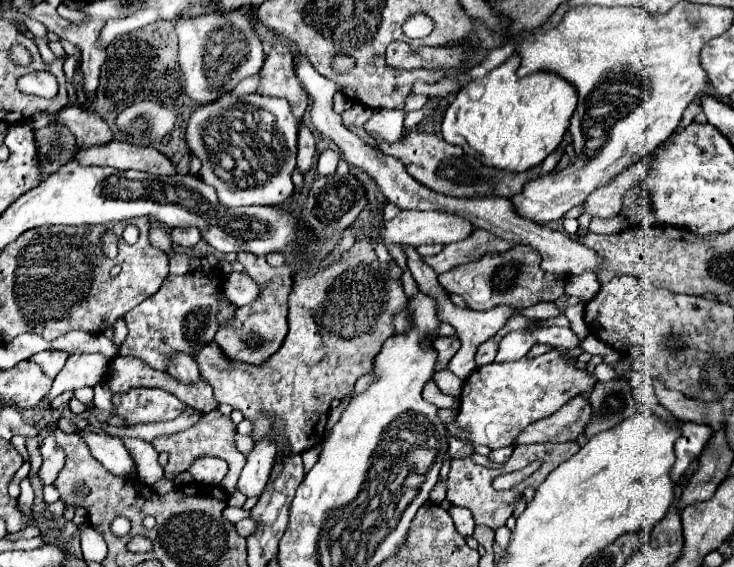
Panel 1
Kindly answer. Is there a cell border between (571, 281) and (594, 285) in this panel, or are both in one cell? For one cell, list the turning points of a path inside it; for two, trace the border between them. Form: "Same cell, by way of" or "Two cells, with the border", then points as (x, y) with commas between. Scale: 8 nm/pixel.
Same cell, by way of (583, 282)

